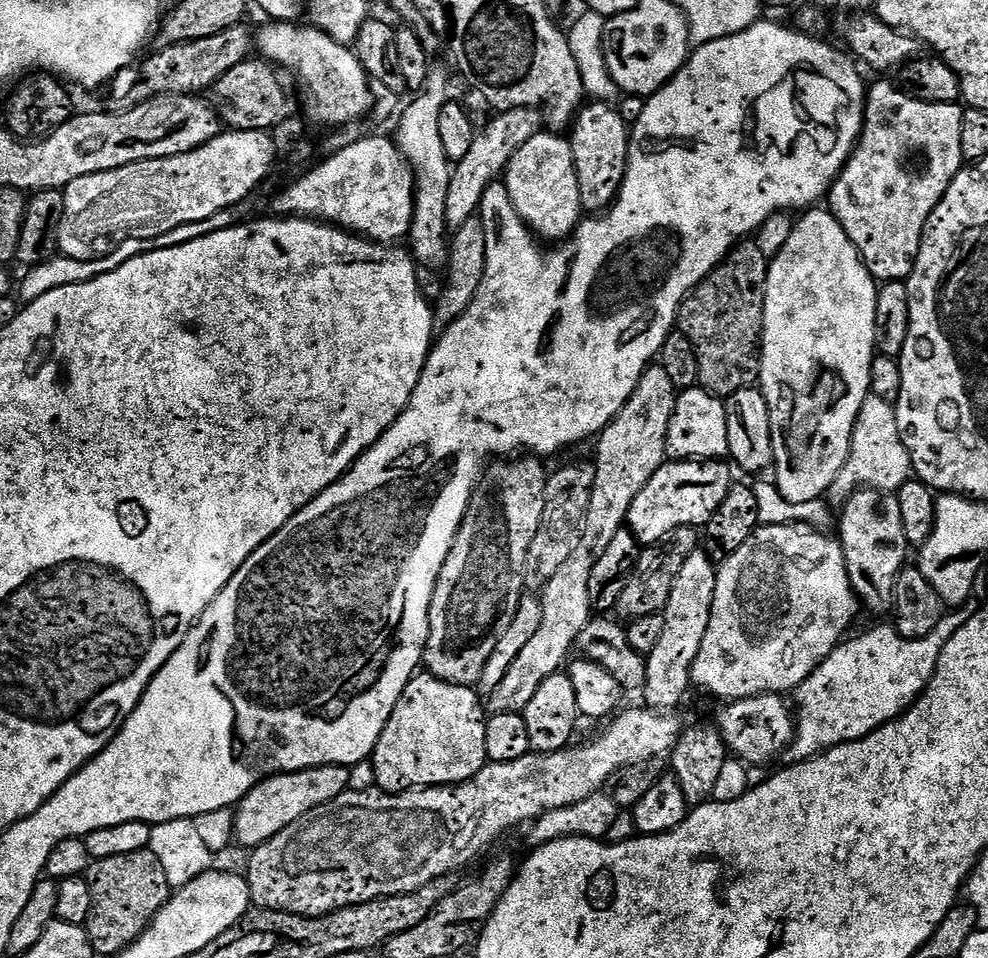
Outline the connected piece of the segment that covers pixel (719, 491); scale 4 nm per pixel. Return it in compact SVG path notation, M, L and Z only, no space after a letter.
M718 460L665 462L654 478L650 478L650 482L642 488L642 494L634 498L628 511L627 528L635 534L641 545L647 546L657 544L679 528L699 529L708 525L734 483L733 469L728 469L726 465Z

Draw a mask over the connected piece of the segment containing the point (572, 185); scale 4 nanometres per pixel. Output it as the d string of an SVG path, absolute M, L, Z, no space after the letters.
M541 130L526 142L526 146L516 151L514 158L508 160L502 183L508 187L514 210L518 210L520 217L541 241L563 242L582 223L578 170L574 166L571 139L551 130Z

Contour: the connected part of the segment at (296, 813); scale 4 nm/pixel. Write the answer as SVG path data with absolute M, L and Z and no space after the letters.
M311 768L305 772L282 772L269 780L261 780L253 786L235 809L235 839L245 844L248 850L264 844L274 834L286 830L290 822L302 818L310 810L338 798L349 791L348 768Z

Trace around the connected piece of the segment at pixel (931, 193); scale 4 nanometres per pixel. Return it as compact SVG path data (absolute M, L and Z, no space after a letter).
M880 78L866 92L864 132L852 157L848 159L840 177L832 184L830 211L846 230L850 242L864 259L868 273L877 282L904 282L914 270L922 234L934 206L938 206L946 190L954 182L966 161L962 154L962 118L965 109L959 103L931 104L909 96L907 91L887 84Z

